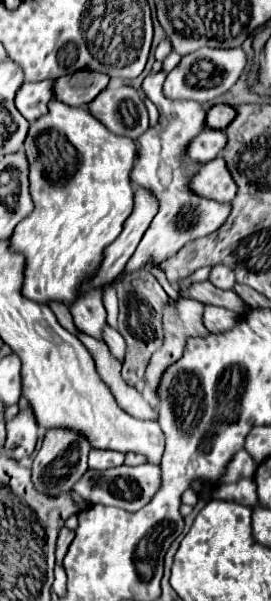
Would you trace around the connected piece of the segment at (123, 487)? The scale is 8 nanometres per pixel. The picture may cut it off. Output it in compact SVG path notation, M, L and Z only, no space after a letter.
M145 463L145 465L137 465L137 467L113 467L113 469L105 469L105 471L87 471L85 477L81 477L81 481L73 487L73 491L77 491L85 501L89 503L101 503L101 505L113 505L113 507L121 507L125 511L139 511L141 507L145 507L153 495L159 491L161 487L161 467L153 465L153 463Z

